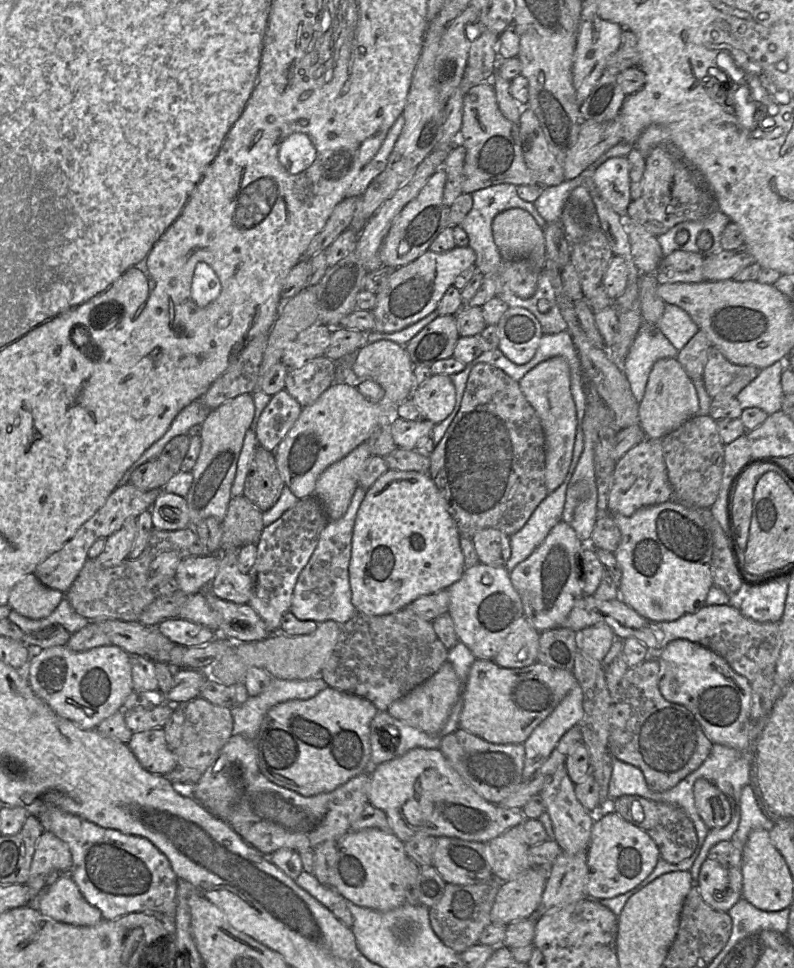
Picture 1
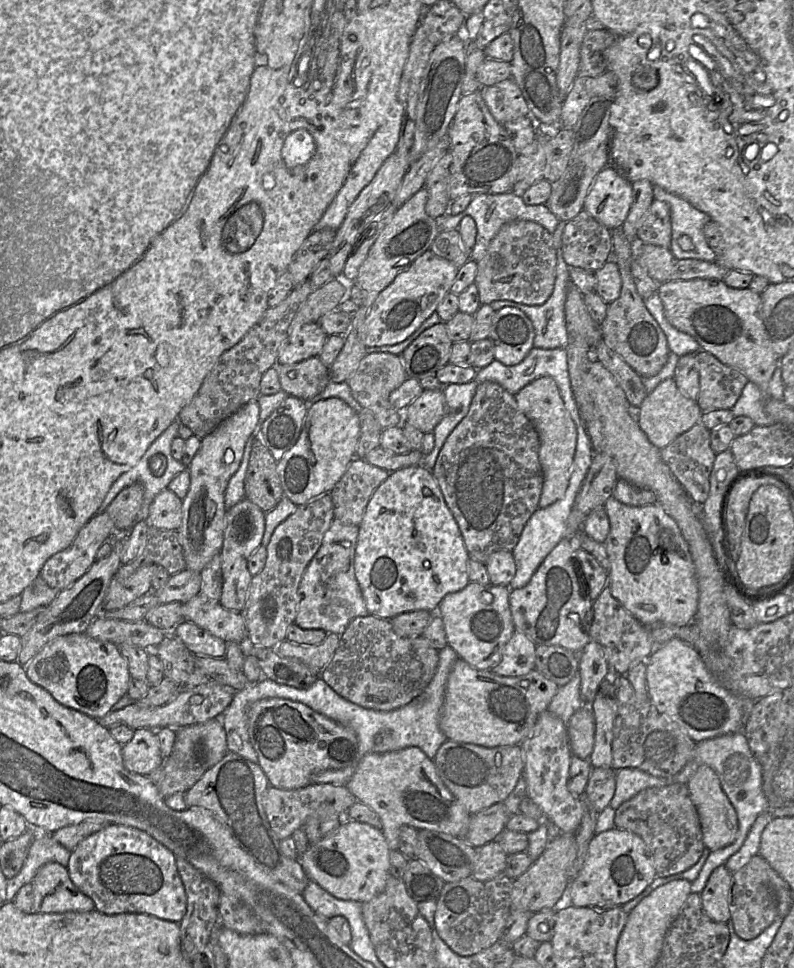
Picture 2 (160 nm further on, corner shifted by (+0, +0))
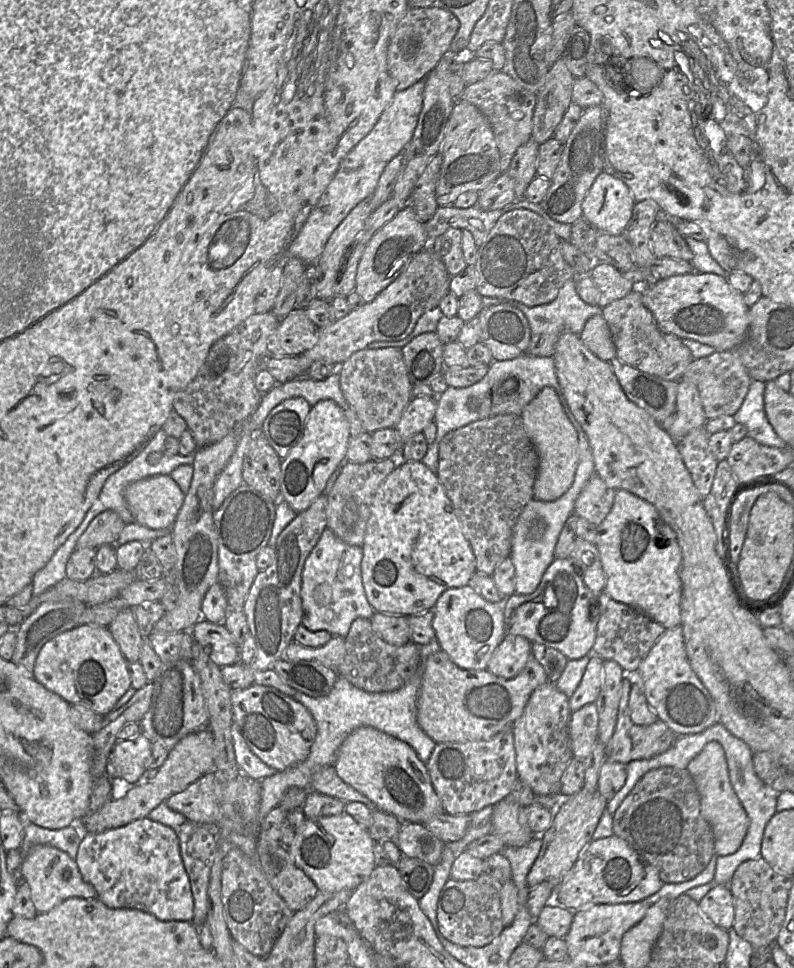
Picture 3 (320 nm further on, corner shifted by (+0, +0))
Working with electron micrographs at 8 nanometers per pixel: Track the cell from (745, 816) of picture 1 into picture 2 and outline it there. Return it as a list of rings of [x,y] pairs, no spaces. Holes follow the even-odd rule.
[[[766,811],[759,814],[755,819],[743,845],[736,853],[730,856],[725,864],[731,873],[745,866],[754,856],[759,854],[762,831],[772,818],[771,813]]]

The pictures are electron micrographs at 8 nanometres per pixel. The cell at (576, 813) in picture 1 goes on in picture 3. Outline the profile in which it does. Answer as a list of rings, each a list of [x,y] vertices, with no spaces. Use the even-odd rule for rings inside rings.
[[[547,681],[536,688],[512,726],[517,778],[539,796],[559,796],[561,777],[571,758],[568,697]]]

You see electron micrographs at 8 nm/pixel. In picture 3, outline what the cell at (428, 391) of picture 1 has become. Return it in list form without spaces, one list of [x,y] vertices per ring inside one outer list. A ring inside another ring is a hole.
[[[413,397],[411,399],[395,426],[403,442],[415,434],[421,433],[434,420],[437,397]]]

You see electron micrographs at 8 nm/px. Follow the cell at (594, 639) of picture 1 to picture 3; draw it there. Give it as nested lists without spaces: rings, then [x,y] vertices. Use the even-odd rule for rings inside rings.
[[[590,654],[589,656],[590,659],[582,679],[572,696],[568,699],[571,712],[580,709],[586,704],[594,703],[602,686],[604,660],[597,655]]]

